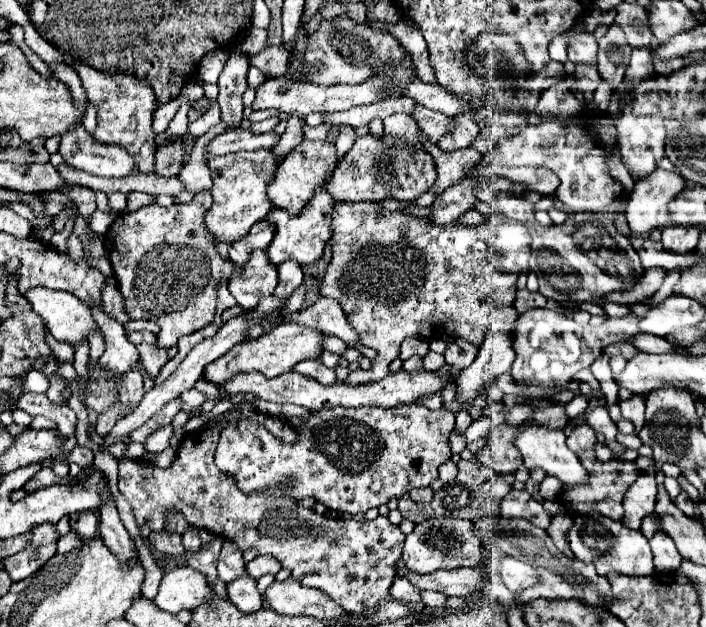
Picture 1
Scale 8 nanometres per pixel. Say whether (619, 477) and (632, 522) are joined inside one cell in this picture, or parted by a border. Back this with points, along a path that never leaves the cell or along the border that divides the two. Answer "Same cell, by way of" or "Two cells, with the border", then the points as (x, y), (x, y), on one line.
Two cells, with the border (622, 520), (625, 514), (623, 507), (624, 496), (628, 488), (636, 482), (642, 473)

